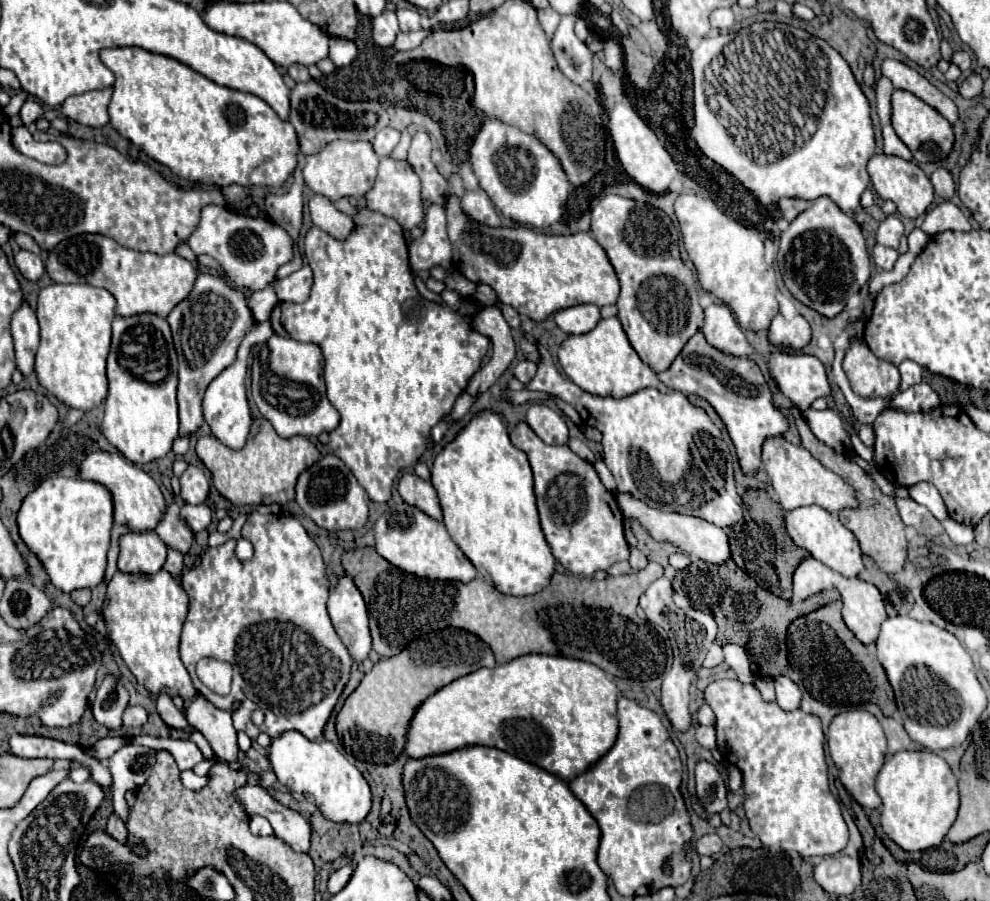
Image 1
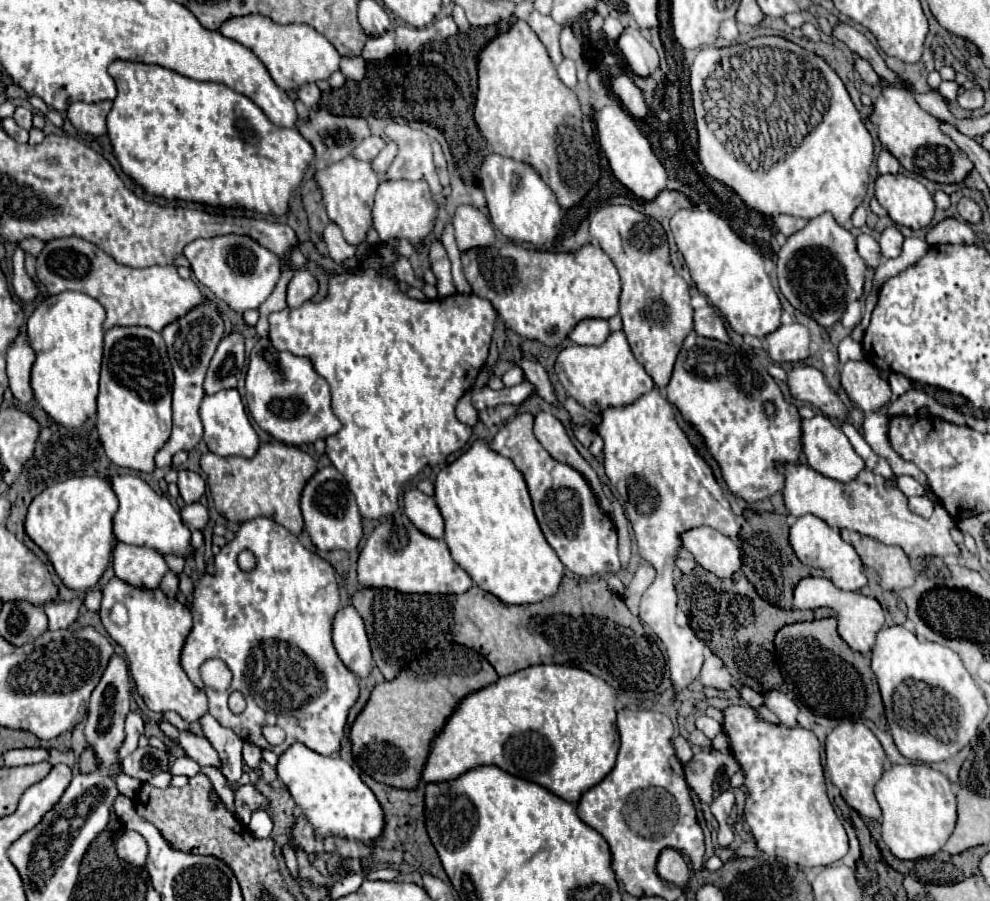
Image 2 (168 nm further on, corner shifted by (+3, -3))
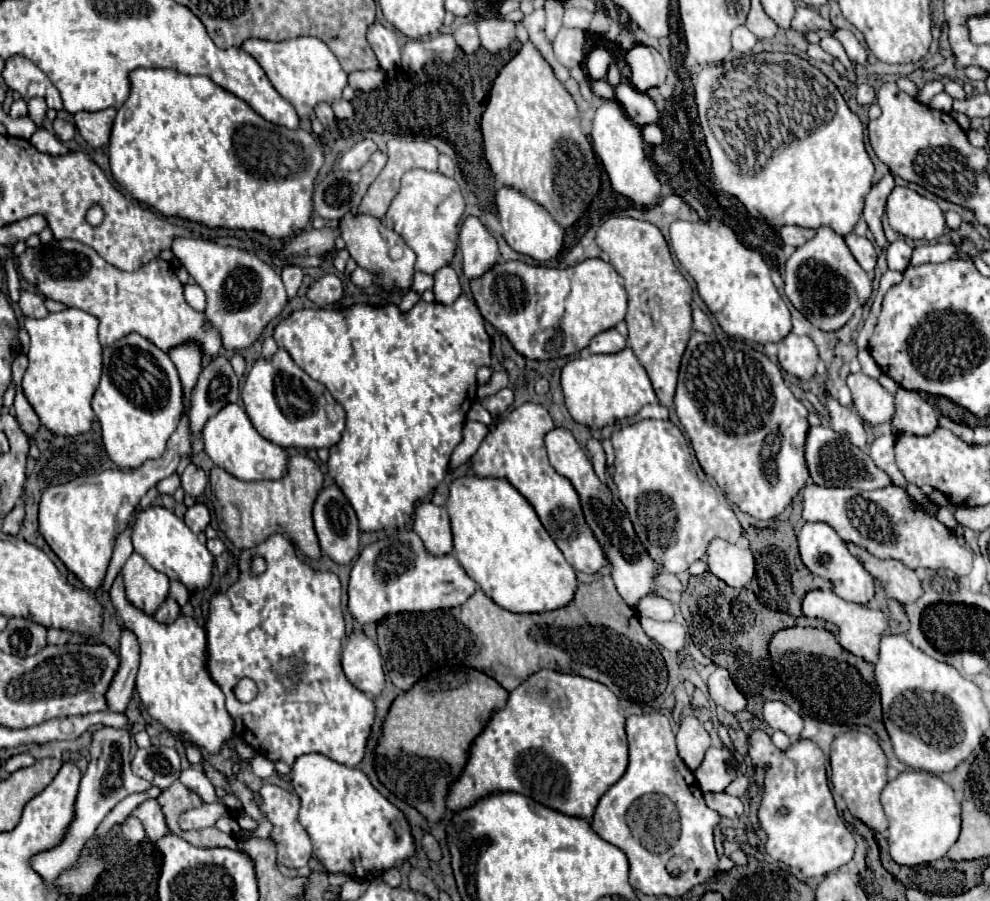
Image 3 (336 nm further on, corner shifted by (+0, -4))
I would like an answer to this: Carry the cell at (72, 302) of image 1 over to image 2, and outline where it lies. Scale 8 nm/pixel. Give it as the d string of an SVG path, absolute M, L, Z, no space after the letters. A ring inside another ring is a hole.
M61 292L37 304L35 312L27 320L27 342L35 352L35 364L31 368L31 388L33 396L47 412L47 416L67 428L77 428L85 424L97 412L97 390L99 390L99 368L103 356L103 320L105 308L91 296L81 292Z

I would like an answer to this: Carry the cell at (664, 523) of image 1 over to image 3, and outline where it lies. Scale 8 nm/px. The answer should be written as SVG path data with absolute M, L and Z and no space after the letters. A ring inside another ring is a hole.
M712 539L708 545L708 571L734 589L742 589L754 575L754 557L748 549Z

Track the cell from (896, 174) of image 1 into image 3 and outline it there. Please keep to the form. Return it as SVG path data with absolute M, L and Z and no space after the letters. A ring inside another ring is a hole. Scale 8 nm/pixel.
M894 187L886 201L890 227L916 241L936 241L944 233L944 213L934 199L910 187Z

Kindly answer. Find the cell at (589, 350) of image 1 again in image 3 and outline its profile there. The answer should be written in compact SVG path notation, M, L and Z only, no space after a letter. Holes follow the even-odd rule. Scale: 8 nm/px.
M630 347L618 353L584 355L568 361L562 367L562 391L570 415L590 427L612 425L616 419L634 415L640 407L656 401L652 383Z

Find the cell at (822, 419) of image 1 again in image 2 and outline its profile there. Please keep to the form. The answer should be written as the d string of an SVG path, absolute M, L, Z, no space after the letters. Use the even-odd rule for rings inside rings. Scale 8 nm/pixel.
M817 414L811 420L803 420L801 446L803 446L809 468L813 468L815 472L819 472L827 478L833 478L839 482L851 482L865 468L863 458L853 450L849 438L823 414Z

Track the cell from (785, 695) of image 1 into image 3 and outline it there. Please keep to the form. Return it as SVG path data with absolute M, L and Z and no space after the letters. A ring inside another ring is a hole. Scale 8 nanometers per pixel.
M766 701L764 703L764 719L772 729L784 731L788 737L800 737L802 733L802 717L792 711L782 701Z

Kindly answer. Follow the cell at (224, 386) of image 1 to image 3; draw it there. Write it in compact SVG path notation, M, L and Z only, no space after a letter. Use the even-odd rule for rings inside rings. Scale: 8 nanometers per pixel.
M228 403L214 417L210 417L202 429L202 437L204 437L204 451L214 461L214 465L224 467L238 479L258 481L258 479L280 479L280 475L284 475L288 459L286 451L274 445L272 441L264 439L262 435L258 435L246 411L236 403Z

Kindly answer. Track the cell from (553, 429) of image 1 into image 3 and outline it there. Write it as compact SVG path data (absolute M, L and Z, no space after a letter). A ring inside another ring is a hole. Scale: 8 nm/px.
M554 427L544 435L546 441L546 449L548 449L548 457L550 457L550 465L564 477L568 477L572 481L572 485L576 487L582 507L584 507L584 515L588 519L588 525L592 527L596 539L600 539L600 545L604 547L610 565L612 565L612 579L616 583L616 589L620 593L620 597L630 605L630 607L638 607L642 597L646 597L652 591L654 585L654 575L658 571L656 563L652 563L650 555L644 551L644 545L640 543L640 539L636 537L632 523L628 519L626 509L616 509L616 503L612 499L610 489L596 477L590 459L584 455L584 451L580 449L580 445L576 443L574 435L564 429L564 427Z

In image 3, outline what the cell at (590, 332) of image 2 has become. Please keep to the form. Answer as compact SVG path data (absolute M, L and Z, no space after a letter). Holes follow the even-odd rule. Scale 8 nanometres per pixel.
M608 329L608 331L594 335L588 345L590 353L616 353L624 347L626 347L626 341L616 329Z

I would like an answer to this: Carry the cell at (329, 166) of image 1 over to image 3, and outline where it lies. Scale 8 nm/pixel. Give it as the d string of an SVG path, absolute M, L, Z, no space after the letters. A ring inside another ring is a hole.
M356 209L348 211L340 219L340 235L350 251L350 257L356 259L356 263L368 271L374 271L378 275L376 283L382 285L384 289L394 289L400 287L402 291L410 289L412 285L412 275L414 275L414 251L396 235L392 229L388 229L382 219L372 217L368 213L358 213ZM398 247L398 259L392 257L392 251Z

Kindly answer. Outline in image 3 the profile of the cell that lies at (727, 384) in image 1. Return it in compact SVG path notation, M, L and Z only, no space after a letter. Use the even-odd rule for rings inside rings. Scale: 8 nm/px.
M692 331L674 405L698 463L740 511L772 521L808 483L804 461L808 411L784 385L780 367L746 341Z

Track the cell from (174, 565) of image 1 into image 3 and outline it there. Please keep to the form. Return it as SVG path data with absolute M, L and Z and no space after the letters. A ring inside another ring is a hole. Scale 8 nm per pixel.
M168 595L166 601L164 601L164 603L158 607L158 611L154 613L154 619L156 619L156 621L162 621L162 623L170 623L170 621L174 621L178 615L180 615L180 605Z

